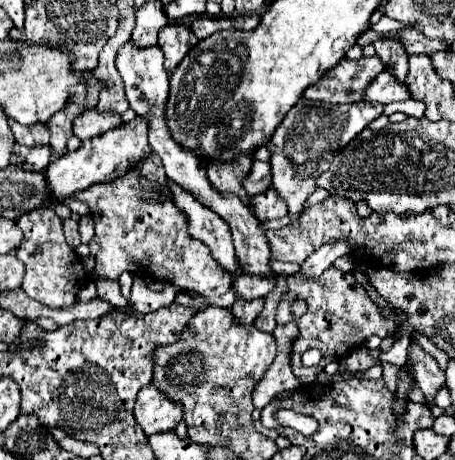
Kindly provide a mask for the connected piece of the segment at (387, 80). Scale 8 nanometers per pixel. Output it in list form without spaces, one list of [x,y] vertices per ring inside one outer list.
[[[383,71],[369,83],[365,89],[365,99],[367,103],[391,103],[391,101],[405,101],[409,99],[409,89],[407,85],[401,85],[393,75]]]

